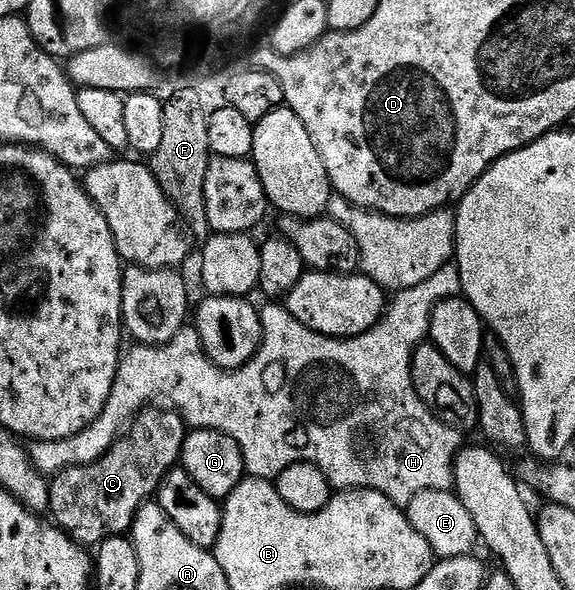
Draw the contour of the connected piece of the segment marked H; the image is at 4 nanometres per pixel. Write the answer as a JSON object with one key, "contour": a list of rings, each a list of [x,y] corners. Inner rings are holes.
{"contour":[[[337,196],[331,197],[328,214],[329,217],[335,218],[352,232],[352,236],[358,245],[361,273],[365,274],[367,278],[370,278],[376,284],[380,284],[382,289],[387,292],[402,290],[395,297],[394,295],[391,297],[391,300],[387,303],[385,313],[382,314],[382,317],[379,318],[371,329],[352,338],[327,338],[326,335],[317,334],[315,330],[310,330],[304,324],[300,324],[300,320],[293,318],[285,305],[278,304],[278,306],[266,307],[263,305],[260,310],[262,316],[262,346],[259,348],[258,353],[255,354],[254,359],[241,366],[238,370],[221,370],[215,362],[211,362],[210,357],[204,352],[198,331],[193,328],[184,328],[174,339],[170,342],[164,342],[160,346],[131,345],[131,350],[129,347],[119,361],[116,380],[112,384],[112,392],[108,392],[108,404],[104,404],[100,416],[96,416],[96,420],[92,420],[92,424],[88,424],[88,428],[84,428],[76,436],[68,436],[64,440],[35,441],[28,450],[30,458],[34,461],[34,467],[44,475],[53,476],[73,466],[83,466],[84,464],[100,460],[108,452],[108,448],[112,448],[114,441],[123,433],[127,423],[137,418],[144,408],[149,407],[153,403],[150,402],[153,398],[170,398],[169,405],[181,414],[187,427],[200,430],[219,430],[220,433],[228,435],[232,440],[236,440],[236,444],[244,456],[247,475],[251,478],[274,480],[277,479],[280,472],[284,472],[284,468],[288,468],[294,462],[312,462],[324,471],[331,487],[341,488],[342,490],[379,490],[381,494],[388,496],[397,506],[403,508],[410,505],[412,496],[416,496],[425,490],[450,490],[454,484],[454,460],[457,458],[459,449],[463,445],[463,435],[455,427],[448,426],[442,419],[437,418],[433,410],[428,409],[420,400],[418,390],[414,384],[413,359],[415,351],[427,339],[430,333],[433,308],[444,299],[455,298],[461,295],[462,281],[460,280],[457,263],[450,262],[450,264],[444,265],[446,261],[451,261],[454,258],[455,215],[449,209],[443,208],[441,210],[434,210],[432,213],[425,214],[419,218],[389,218],[387,214],[375,214],[372,210],[363,210],[361,206],[353,206],[348,199]],[[334,442],[370,443],[362,450],[362,462],[358,462],[354,466],[354,462],[350,458],[344,459],[343,462],[338,459],[338,450],[334,447]]]}

